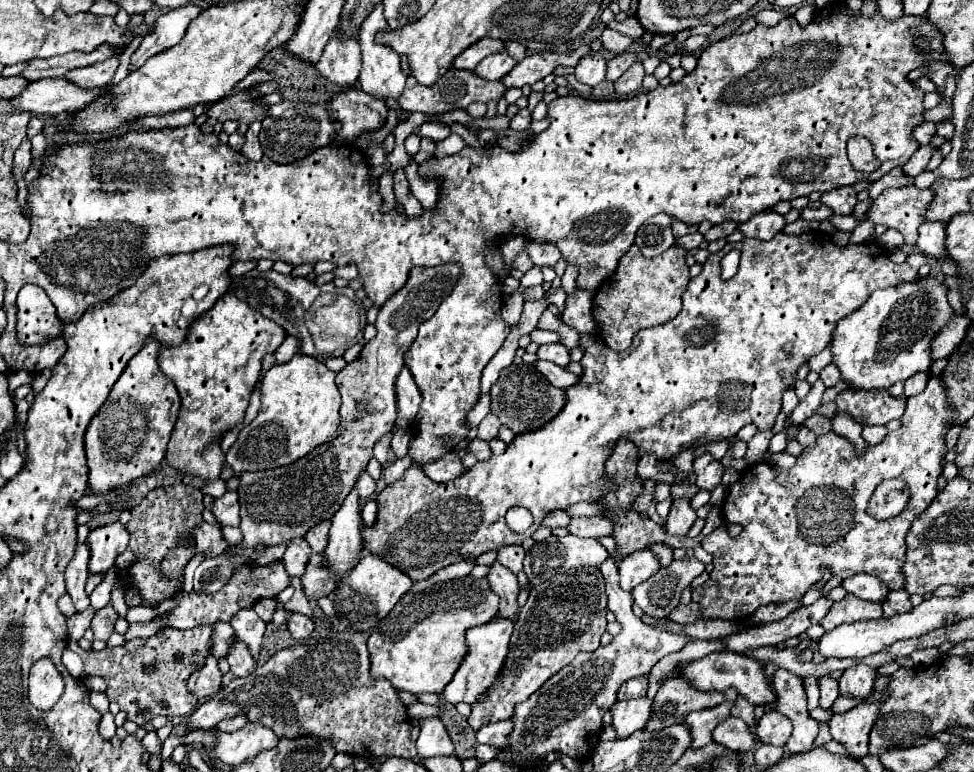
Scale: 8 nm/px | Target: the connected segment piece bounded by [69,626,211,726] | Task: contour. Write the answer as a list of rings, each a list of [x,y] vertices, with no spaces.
[[[197,626],[191,630],[163,628],[159,634],[155,634],[151,638],[129,640],[123,646],[103,648],[101,652],[95,652],[95,650],[85,652],[83,648],[79,648],[77,640],[69,640],[69,648],[83,658],[87,676],[103,676],[109,682],[109,688],[105,692],[107,698],[111,702],[117,702],[119,708],[127,712],[127,718],[133,720],[137,726],[145,726],[153,716],[159,716],[159,714],[169,716],[169,718],[171,716],[187,718],[199,704],[195,694],[191,694],[187,690],[187,678],[191,676],[191,670],[197,670],[199,666],[203,666],[207,654],[211,654],[211,626]]]

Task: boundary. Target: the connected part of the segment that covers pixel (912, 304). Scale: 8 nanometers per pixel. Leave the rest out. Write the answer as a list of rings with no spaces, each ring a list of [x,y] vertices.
[[[931,276],[921,278],[919,282],[875,290],[859,310],[845,316],[835,328],[831,340],[831,354],[833,364],[839,366],[841,380],[845,380],[853,390],[877,390],[891,388],[895,382],[905,382],[913,374],[929,370],[929,342],[937,334],[937,330],[941,330],[947,324],[951,314],[953,308],[947,302],[947,288]]]

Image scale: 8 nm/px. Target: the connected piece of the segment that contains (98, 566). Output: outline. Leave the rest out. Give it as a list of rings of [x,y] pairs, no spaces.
[[[111,522],[91,530],[89,572],[91,574],[107,572],[115,564],[115,558],[123,554],[123,550],[127,548],[127,542],[129,542],[129,532],[121,522]]]

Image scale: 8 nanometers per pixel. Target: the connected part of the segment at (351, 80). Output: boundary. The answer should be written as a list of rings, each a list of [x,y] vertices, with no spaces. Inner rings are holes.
[[[333,36],[317,62],[317,70],[325,80],[337,84],[341,90],[355,86],[361,70],[359,42],[355,38],[341,42],[337,36]]]

